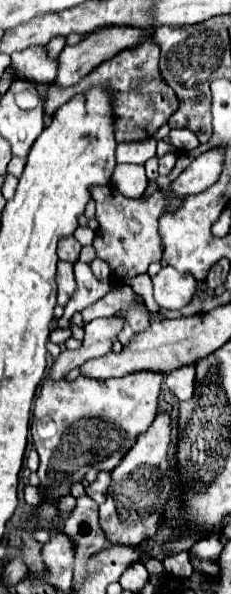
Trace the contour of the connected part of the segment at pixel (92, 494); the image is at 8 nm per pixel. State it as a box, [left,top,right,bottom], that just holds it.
[86,471,110,505]

